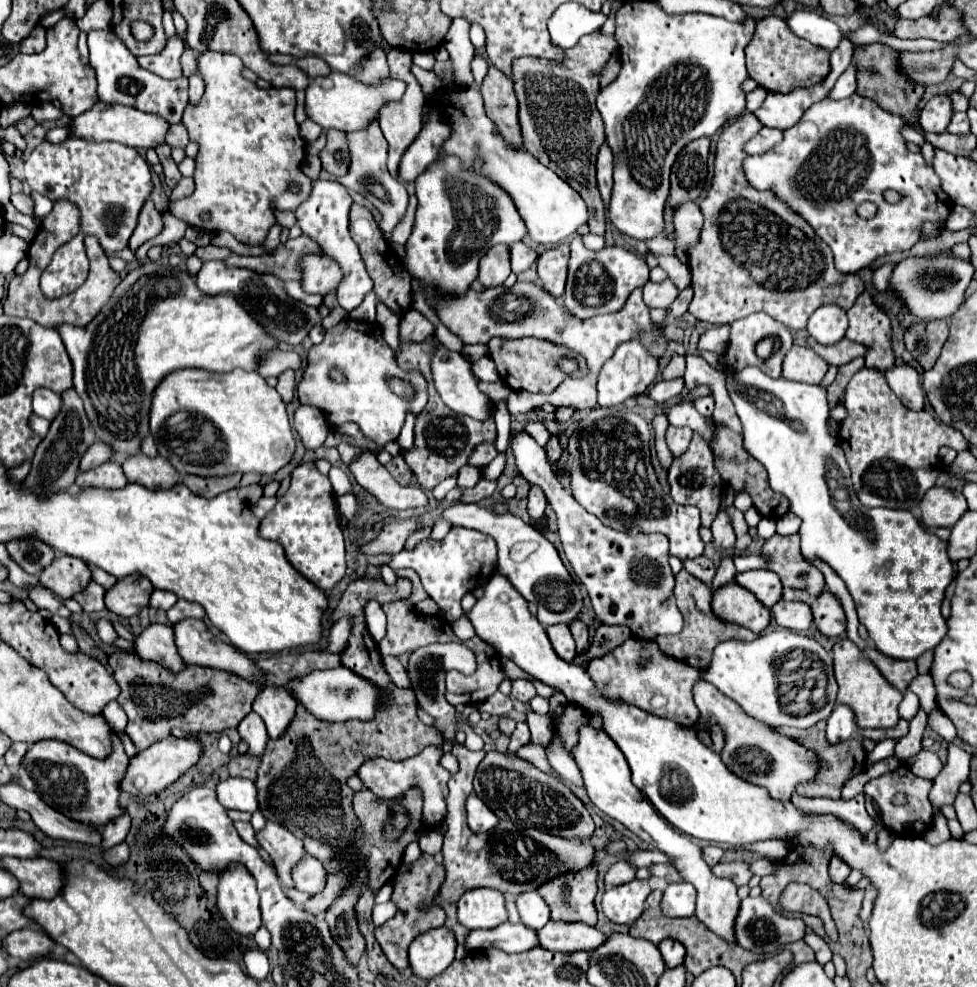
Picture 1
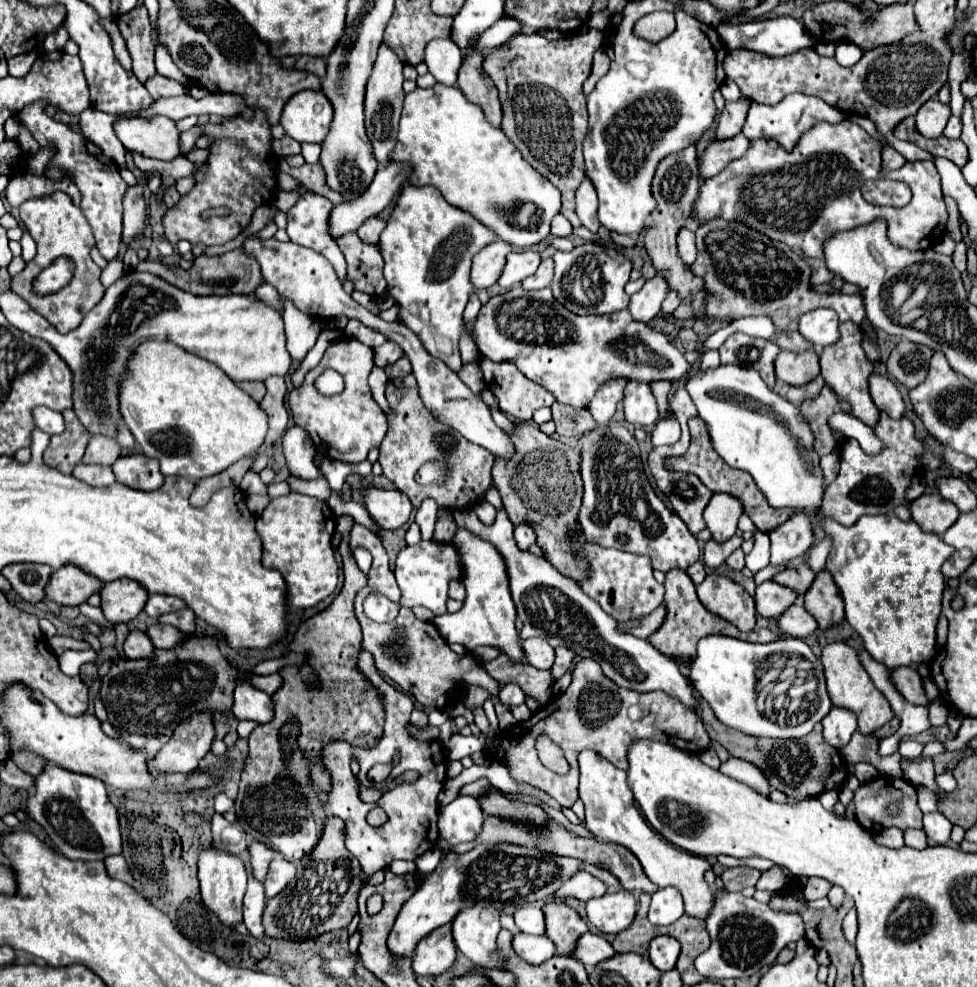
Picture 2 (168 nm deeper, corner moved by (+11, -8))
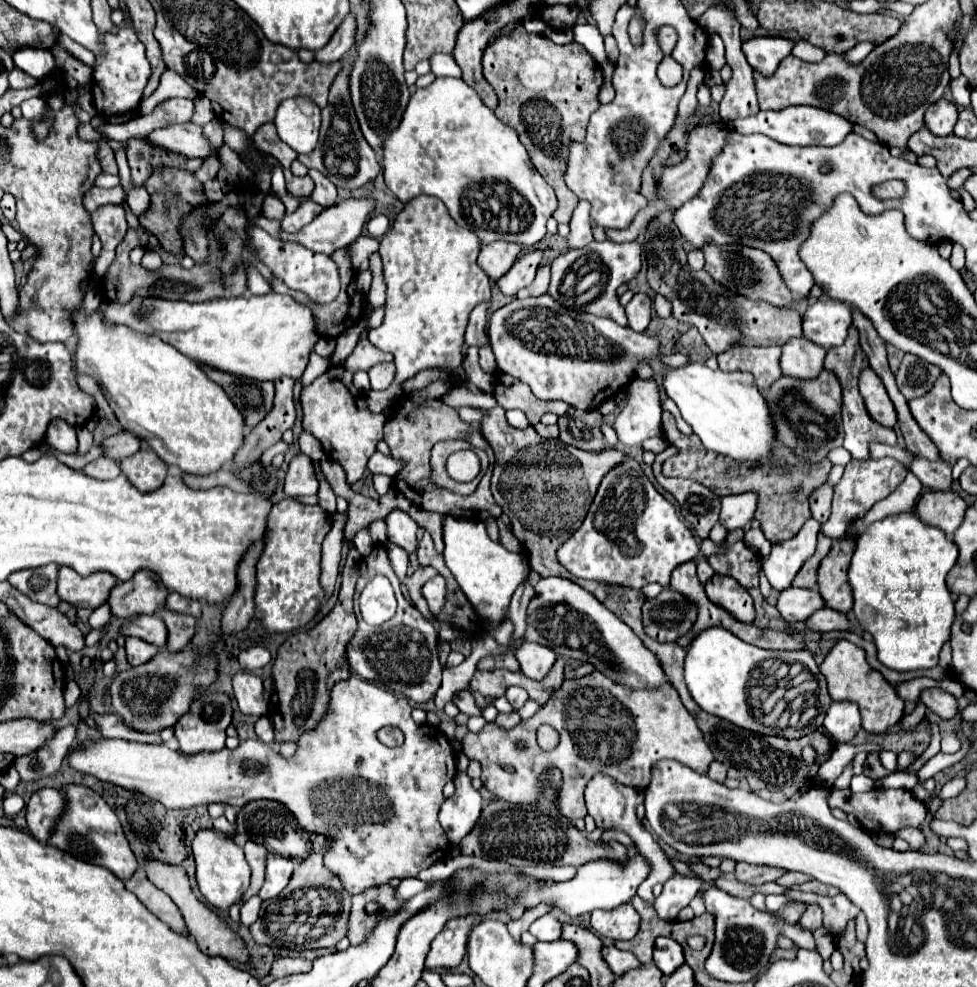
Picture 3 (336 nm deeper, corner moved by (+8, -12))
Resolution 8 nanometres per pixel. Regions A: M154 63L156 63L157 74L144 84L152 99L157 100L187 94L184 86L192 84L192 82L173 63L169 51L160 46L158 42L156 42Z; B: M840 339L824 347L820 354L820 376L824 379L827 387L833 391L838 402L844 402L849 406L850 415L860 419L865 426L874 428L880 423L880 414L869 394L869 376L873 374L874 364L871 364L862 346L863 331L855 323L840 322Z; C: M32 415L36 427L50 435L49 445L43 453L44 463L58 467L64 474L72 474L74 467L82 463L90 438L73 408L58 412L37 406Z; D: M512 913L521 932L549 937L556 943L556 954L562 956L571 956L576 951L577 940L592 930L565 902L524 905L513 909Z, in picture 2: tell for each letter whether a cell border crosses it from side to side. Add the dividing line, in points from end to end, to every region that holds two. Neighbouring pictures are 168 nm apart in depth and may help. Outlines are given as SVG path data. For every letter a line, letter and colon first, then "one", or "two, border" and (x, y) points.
A: two, border (157, 74), (172, 78), (183, 86)
B: one
C: two, border (62, 412), (64, 430), (50, 436)
D: two, border (542, 905), (544, 920), (545, 934)

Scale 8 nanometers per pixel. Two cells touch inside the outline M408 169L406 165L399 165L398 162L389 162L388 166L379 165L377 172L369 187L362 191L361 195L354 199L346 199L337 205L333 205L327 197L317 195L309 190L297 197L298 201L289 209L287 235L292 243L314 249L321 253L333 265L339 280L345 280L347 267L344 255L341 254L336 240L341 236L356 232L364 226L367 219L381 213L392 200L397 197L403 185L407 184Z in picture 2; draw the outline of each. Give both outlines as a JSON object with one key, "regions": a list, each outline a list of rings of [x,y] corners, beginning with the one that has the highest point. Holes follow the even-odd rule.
{"regions":[[[[389,162],[388,166],[379,165],[371,184],[361,195],[333,206],[333,210],[329,212],[329,219],[326,220],[330,238],[338,240],[343,235],[356,232],[364,226],[367,219],[381,213],[397,197],[402,186],[407,184],[407,173],[407,166],[399,165],[398,162]]],[[[304,190],[304,193],[297,198],[298,201],[289,209],[287,217],[288,225],[286,231],[289,240],[291,240],[292,243],[314,249],[317,253],[321,253],[321,255],[326,257],[326,259],[331,262],[331,265],[333,265],[337,276],[339,276],[339,280],[345,280],[347,267],[344,255],[341,254],[336,239],[330,238],[329,226],[326,224],[326,220],[329,219],[329,212],[333,210],[333,203],[331,203],[327,197],[317,195],[317,193],[309,190]]]]}

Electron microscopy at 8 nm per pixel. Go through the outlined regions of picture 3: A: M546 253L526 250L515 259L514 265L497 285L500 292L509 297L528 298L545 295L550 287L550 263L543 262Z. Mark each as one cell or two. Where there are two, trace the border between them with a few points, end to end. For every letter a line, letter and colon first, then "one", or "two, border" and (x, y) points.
A: two, border (543, 262), (537, 267), (535, 277), (531, 283), (522, 288), (516, 296)

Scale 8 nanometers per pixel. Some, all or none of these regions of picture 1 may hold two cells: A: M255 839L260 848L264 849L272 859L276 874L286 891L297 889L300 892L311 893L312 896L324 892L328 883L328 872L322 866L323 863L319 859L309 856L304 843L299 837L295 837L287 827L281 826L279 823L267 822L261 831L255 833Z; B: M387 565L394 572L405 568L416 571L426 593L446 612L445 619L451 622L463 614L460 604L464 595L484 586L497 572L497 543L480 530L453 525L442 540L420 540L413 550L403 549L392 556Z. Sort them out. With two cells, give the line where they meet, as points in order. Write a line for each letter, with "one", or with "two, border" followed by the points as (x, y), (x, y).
A: two, border (307, 855), (291, 871), (295, 888)
B: one

